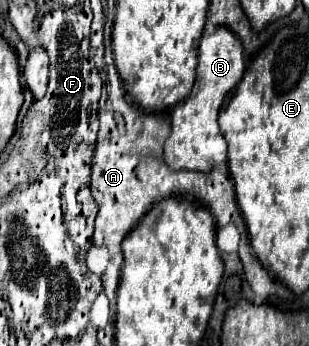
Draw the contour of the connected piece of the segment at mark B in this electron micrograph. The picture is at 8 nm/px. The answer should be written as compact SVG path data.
M218 26L212 34L204 32L198 46L198 66L196 82L186 100L176 104L170 110L172 134L164 144L164 162L172 170L194 170L210 172L216 164L226 162L226 140L218 128L218 108L224 102L226 94L236 88L246 68L244 48L240 38L228 30L228 26Z

